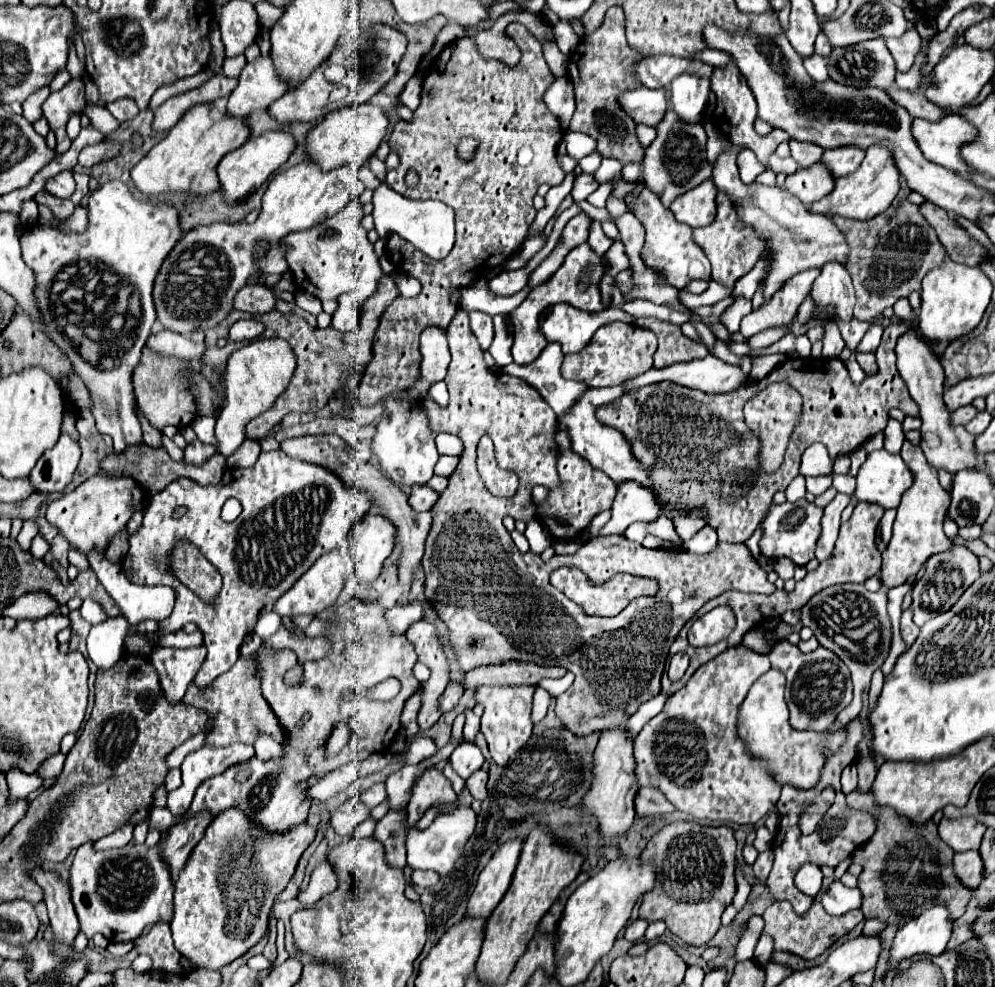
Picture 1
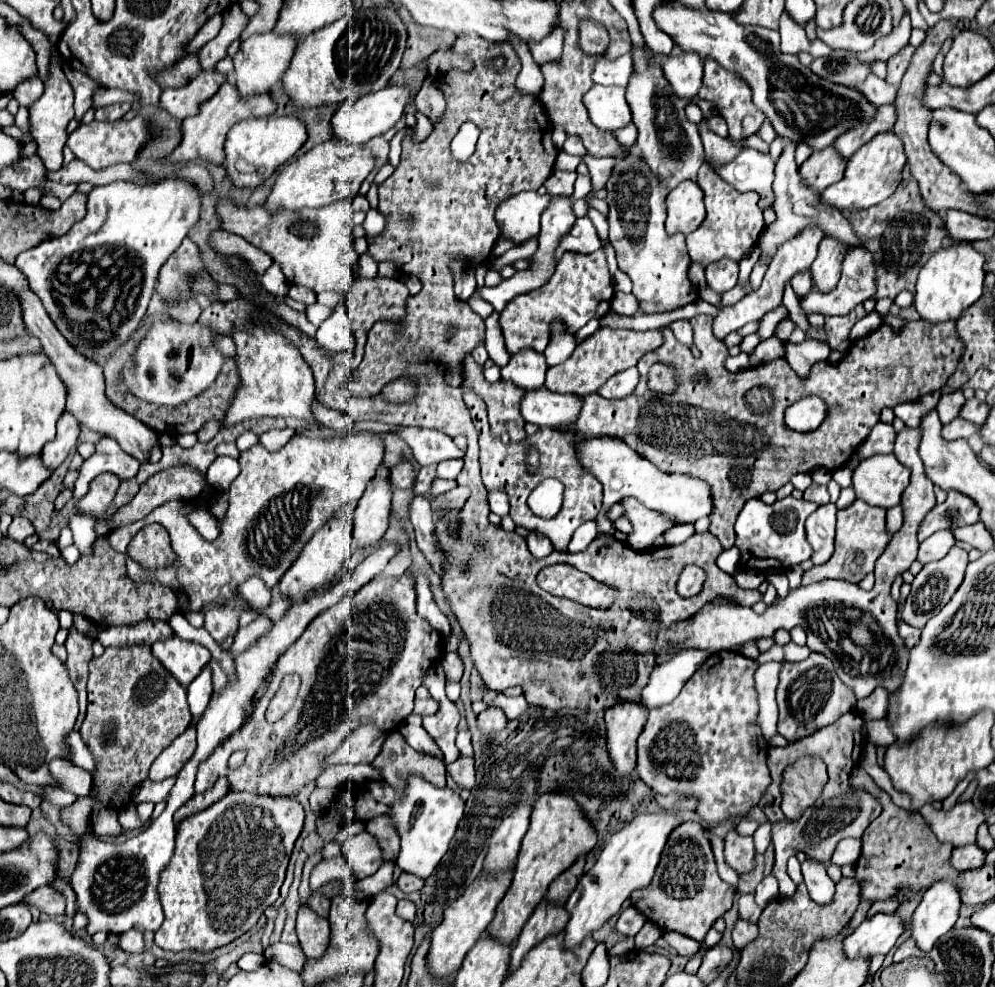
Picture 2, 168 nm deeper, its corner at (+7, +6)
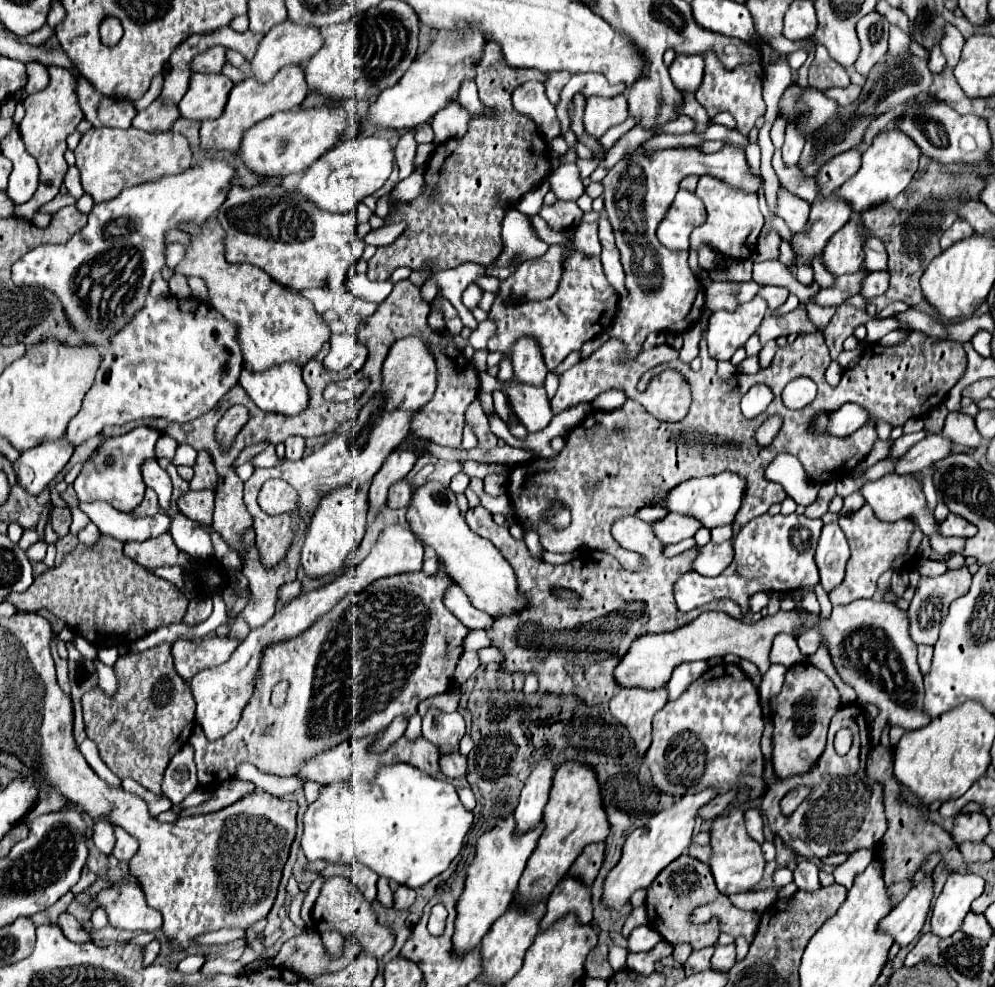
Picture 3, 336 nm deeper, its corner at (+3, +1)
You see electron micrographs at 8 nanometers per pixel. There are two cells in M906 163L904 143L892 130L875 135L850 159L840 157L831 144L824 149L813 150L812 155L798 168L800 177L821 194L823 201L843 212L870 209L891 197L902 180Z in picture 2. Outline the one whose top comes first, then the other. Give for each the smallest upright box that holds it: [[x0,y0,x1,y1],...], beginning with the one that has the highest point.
[[821,130,908,212],[798,144,848,193]]

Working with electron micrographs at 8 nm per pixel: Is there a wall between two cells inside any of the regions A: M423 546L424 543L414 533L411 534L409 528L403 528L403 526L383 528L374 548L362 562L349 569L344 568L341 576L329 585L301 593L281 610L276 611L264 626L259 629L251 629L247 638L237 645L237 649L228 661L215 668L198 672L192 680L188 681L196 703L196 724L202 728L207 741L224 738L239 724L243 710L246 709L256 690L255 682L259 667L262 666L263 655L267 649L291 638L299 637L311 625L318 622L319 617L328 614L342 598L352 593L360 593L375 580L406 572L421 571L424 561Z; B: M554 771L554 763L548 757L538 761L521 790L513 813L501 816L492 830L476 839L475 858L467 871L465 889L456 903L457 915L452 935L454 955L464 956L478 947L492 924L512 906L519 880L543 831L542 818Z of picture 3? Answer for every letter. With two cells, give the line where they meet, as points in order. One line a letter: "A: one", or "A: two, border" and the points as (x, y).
A: one
B: two, border (513, 813), (515, 823), (513, 834), (515, 836), (523, 834), (541, 823)

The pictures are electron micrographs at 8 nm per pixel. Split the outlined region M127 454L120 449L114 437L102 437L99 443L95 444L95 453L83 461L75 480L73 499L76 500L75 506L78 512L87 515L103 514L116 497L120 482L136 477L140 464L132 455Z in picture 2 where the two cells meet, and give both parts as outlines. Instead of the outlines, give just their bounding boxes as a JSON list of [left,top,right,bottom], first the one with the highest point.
[[73,437,139,500],[76,473,120,514]]

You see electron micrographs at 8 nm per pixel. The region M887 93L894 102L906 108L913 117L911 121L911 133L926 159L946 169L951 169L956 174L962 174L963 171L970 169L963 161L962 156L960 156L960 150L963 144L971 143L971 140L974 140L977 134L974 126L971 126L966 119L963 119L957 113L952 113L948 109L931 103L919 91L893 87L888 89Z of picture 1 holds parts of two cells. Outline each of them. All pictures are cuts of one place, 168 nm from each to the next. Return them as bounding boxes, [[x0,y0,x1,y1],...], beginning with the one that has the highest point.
[[887,87,950,122],[911,112,977,174]]

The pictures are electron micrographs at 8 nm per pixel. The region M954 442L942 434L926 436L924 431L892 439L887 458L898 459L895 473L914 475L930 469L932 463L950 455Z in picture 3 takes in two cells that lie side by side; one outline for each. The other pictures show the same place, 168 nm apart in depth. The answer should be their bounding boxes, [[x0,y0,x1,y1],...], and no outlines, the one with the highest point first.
[[887,431,925,459],[894,433,953,475]]

